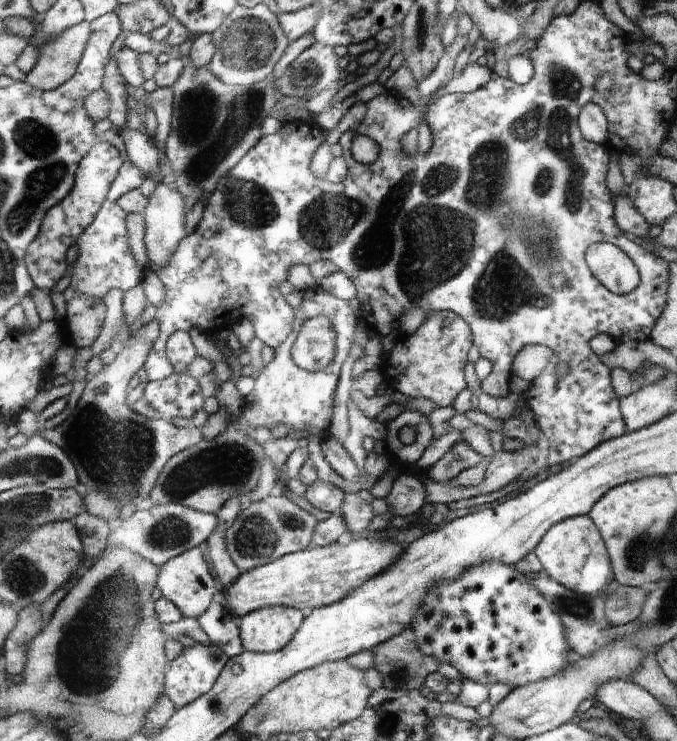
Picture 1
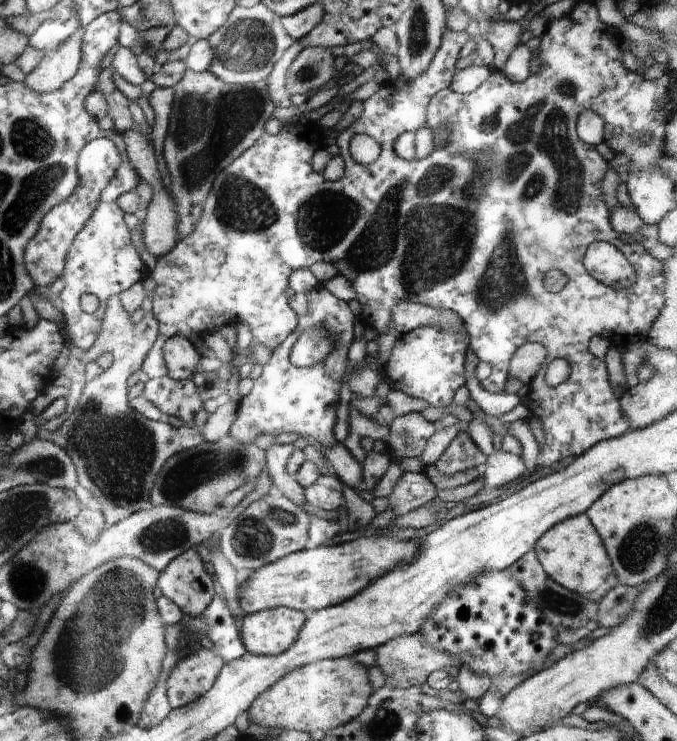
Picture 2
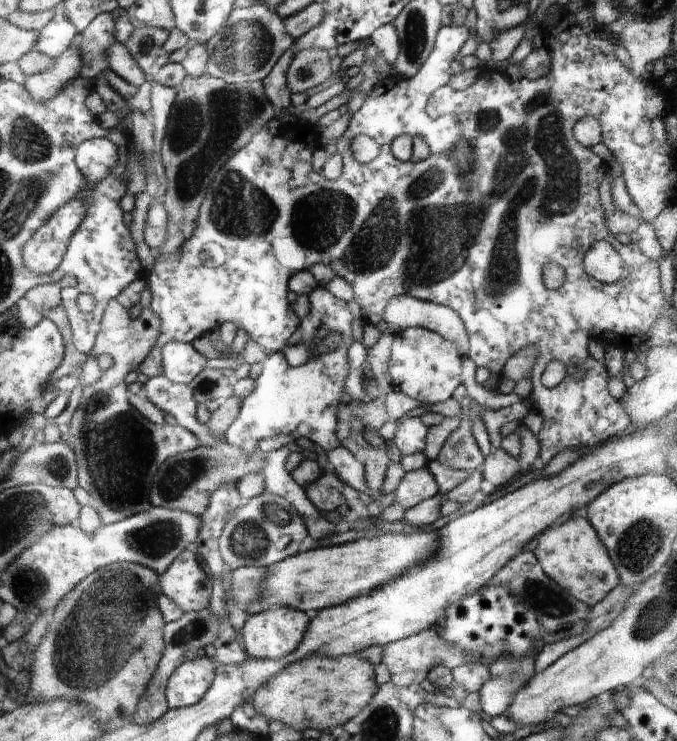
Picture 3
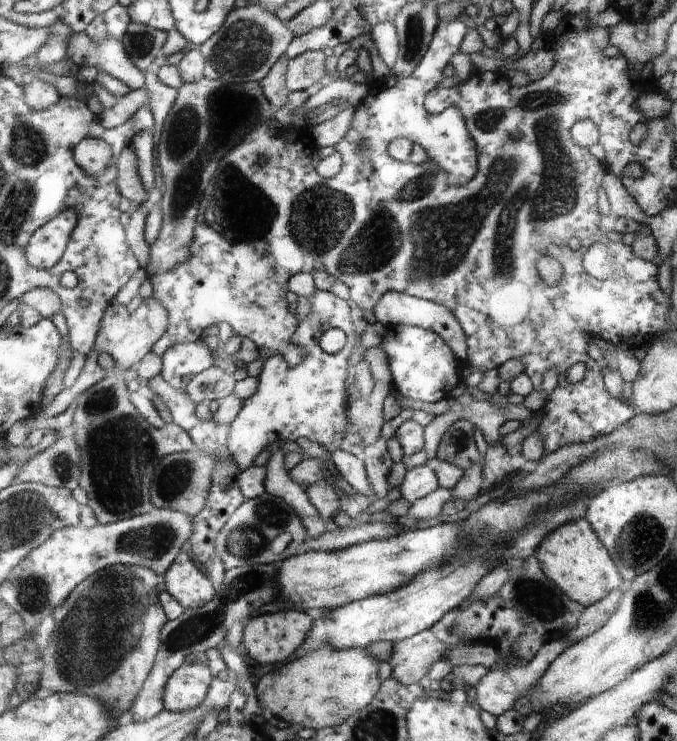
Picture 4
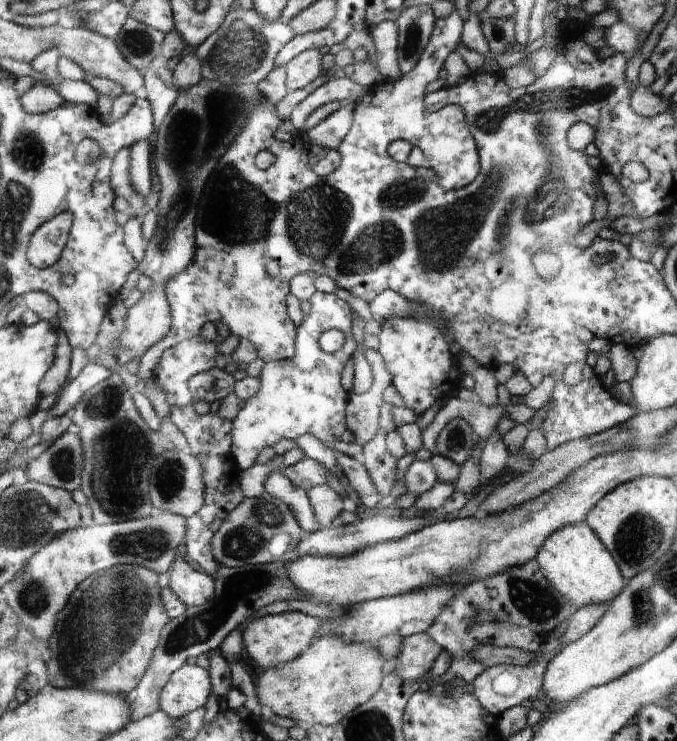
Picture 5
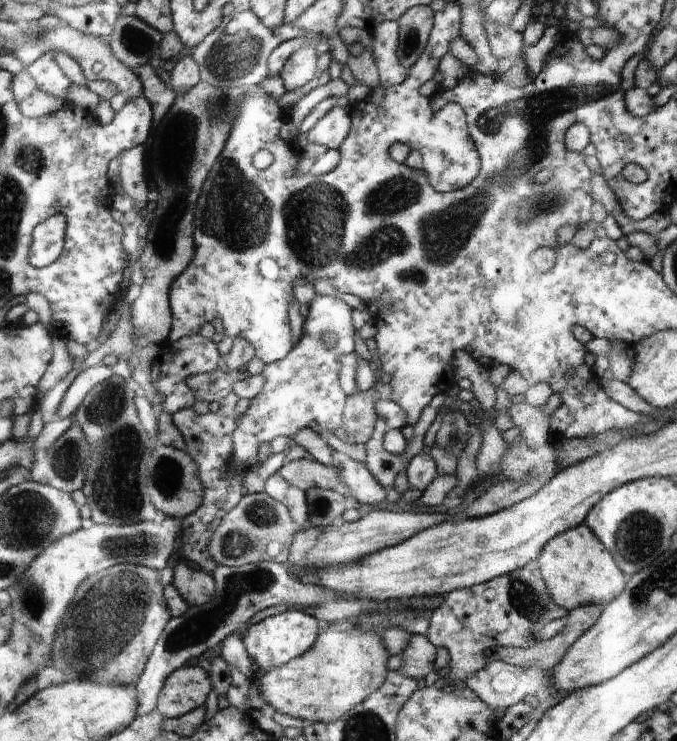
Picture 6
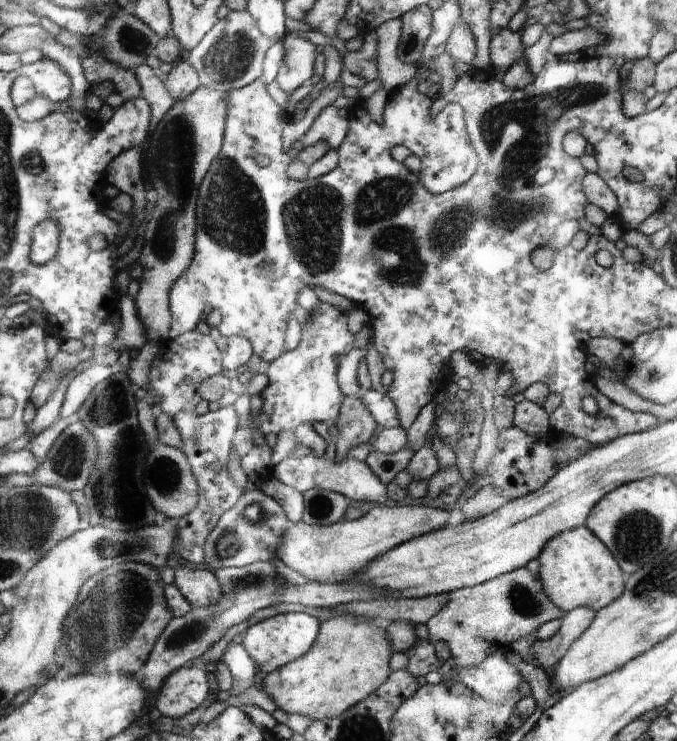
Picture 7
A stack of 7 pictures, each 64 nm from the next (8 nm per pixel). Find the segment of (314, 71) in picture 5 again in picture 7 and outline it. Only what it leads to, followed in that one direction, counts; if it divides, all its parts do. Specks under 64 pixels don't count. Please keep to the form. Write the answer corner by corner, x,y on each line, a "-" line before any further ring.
294,32
292,35
286,34
282,41
287,46
287,56
284,60
282,68
282,74
278,74
278,82
282,90
287,93
292,93
300,84
304,84
312,74
314,74
314,58
316,58
316,50
314,45
308,39
304,39
301,34

